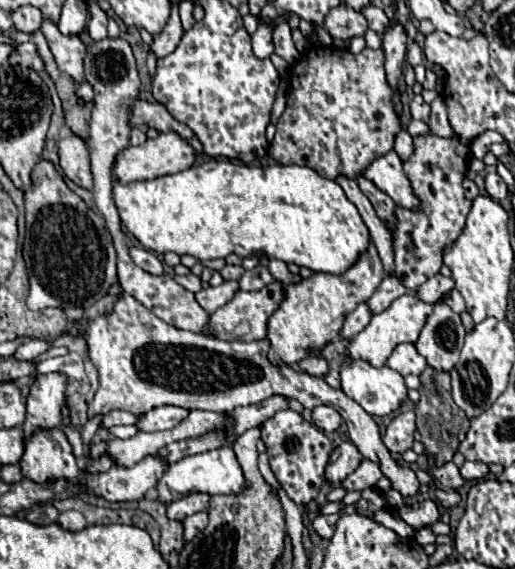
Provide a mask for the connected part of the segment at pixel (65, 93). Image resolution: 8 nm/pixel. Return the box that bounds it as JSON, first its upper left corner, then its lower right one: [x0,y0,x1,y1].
[32,30,94,140]

